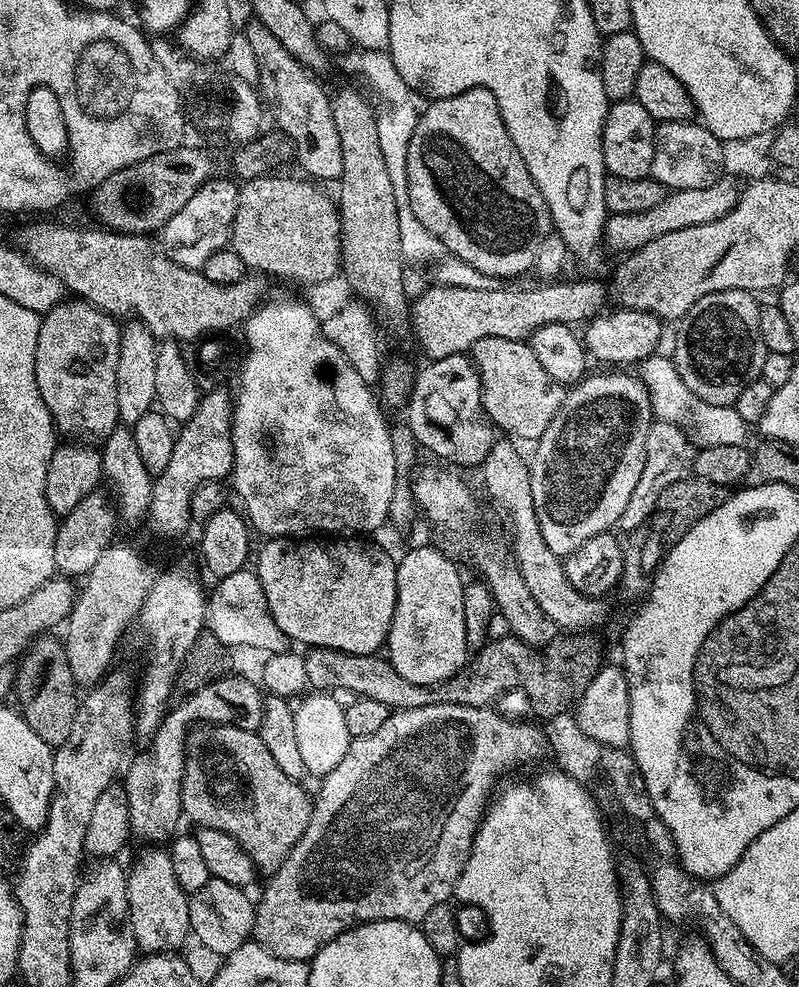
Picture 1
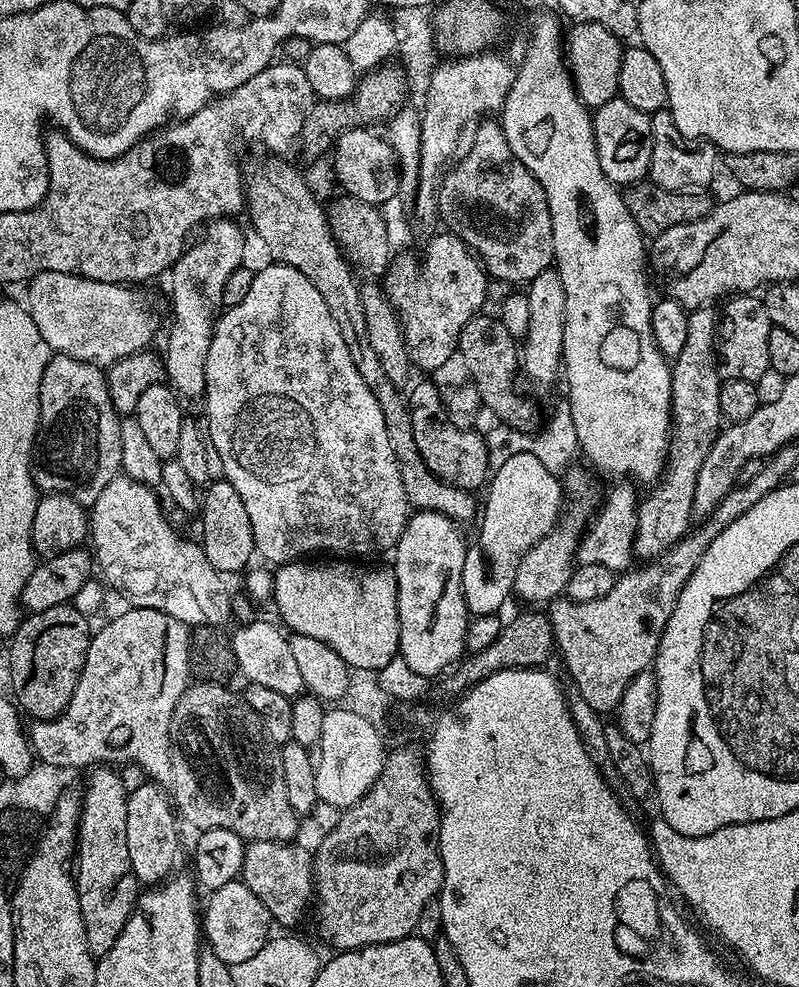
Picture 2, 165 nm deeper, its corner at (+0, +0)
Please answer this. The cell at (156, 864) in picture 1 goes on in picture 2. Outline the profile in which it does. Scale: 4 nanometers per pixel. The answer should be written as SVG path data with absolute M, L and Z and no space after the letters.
M145 782L128 794L126 802L126 846L130 849L130 864L137 881L144 886L155 886L173 875L176 855L180 852L180 828L177 813L170 799L169 793L155 782Z

